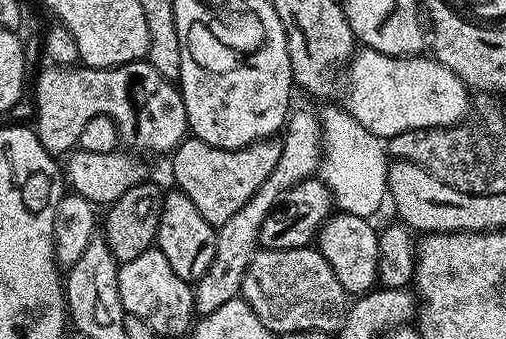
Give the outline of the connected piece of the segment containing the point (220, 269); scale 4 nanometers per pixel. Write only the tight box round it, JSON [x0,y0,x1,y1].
[194,109,322,316]

